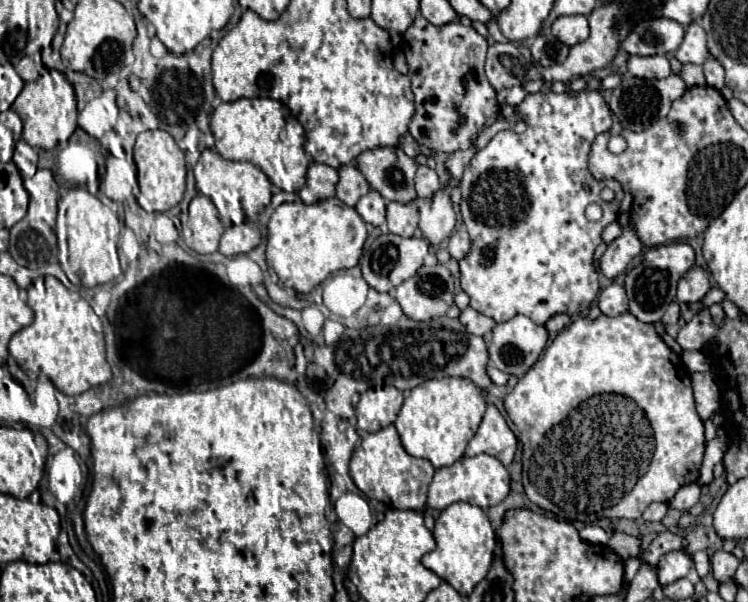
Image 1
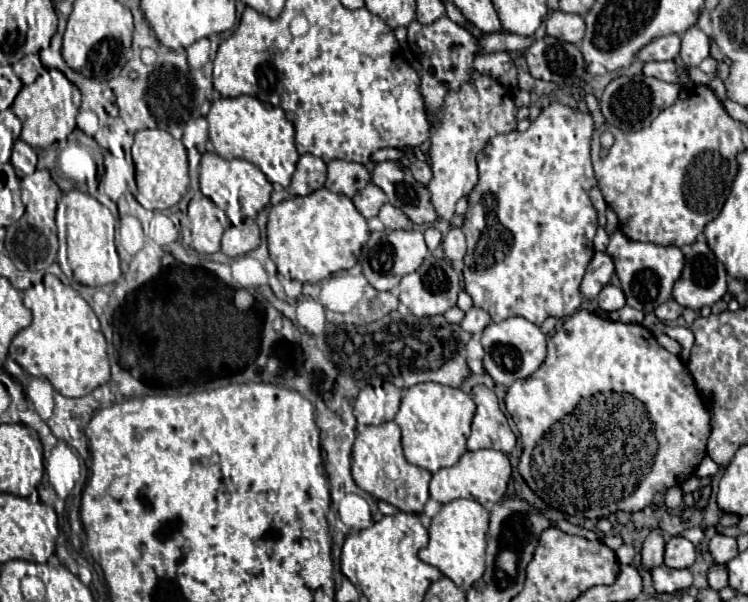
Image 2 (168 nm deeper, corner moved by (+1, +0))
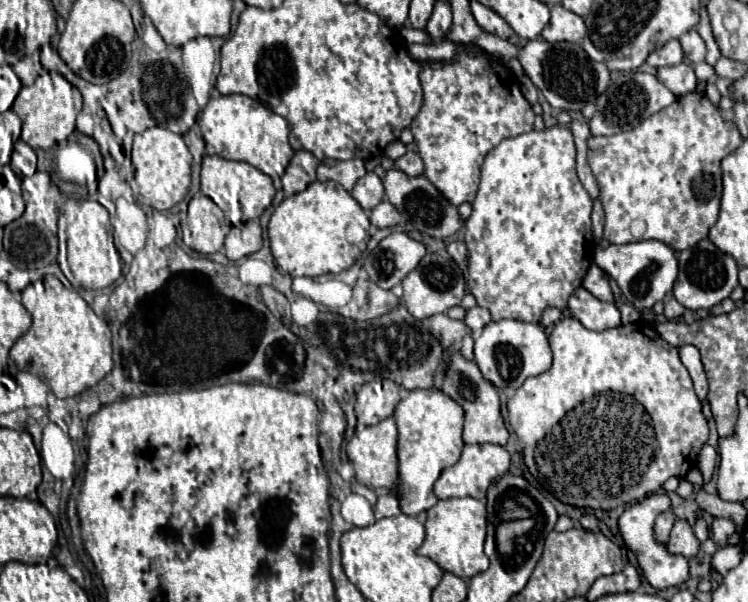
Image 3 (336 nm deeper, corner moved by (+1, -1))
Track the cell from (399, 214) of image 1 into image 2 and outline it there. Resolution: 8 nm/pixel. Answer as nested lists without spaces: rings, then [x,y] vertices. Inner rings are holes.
[[[384,204],[378,212],[378,218],[388,230],[410,230],[412,228],[412,222],[406,218],[406,214],[392,204]]]

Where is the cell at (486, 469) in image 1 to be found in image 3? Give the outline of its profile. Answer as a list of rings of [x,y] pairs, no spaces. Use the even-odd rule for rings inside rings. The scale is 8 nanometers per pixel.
[[[484,443],[484,445],[466,445],[462,451],[462,457],[456,465],[442,471],[438,481],[434,483],[434,495],[438,499],[450,499],[450,497],[474,497],[482,503],[486,503],[486,491],[492,483],[496,483],[500,477],[508,473],[510,467],[510,455],[504,447]]]

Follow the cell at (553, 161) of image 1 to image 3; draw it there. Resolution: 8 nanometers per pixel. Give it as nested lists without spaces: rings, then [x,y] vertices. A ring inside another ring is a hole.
[[[552,125],[544,127],[542,131],[528,131],[510,139],[504,139],[500,145],[496,145],[484,159],[482,163],[482,179],[480,179],[480,189],[478,195],[472,203],[472,215],[466,221],[466,235],[464,243],[468,247],[468,289],[476,297],[476,303],[484,309],[490,311],[494,321],[500,319],[518,319],[518,321],[528,321],[528,323],[538,323],[542,317],[542,311],[546,307],[556,307],[564,311],[568,307],[568,297],[582,285],[582,279],[592,263],[592,251],[594,251],[594,239],[592,239],[592,199],[588,191],[582,187],[578,175],[576,175],[576,147],[574,147],[574,135],[568,127],[564,125]]]

